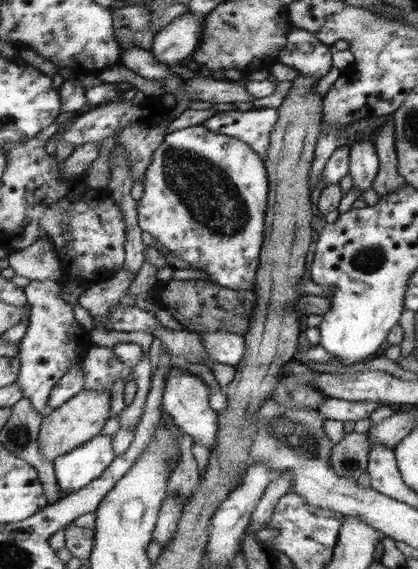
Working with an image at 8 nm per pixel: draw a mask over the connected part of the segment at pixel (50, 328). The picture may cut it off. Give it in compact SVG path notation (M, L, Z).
M32 280L23 287L28 304L31 304L29 326L19 344L20 368L16 383L29 398L31 406L44 417L52 410L47 406L47 399L53 386L67 374L67 368L84 356L90 349L92 341L90 332L81 326L73 312L72 306L61 297L61 280Z

